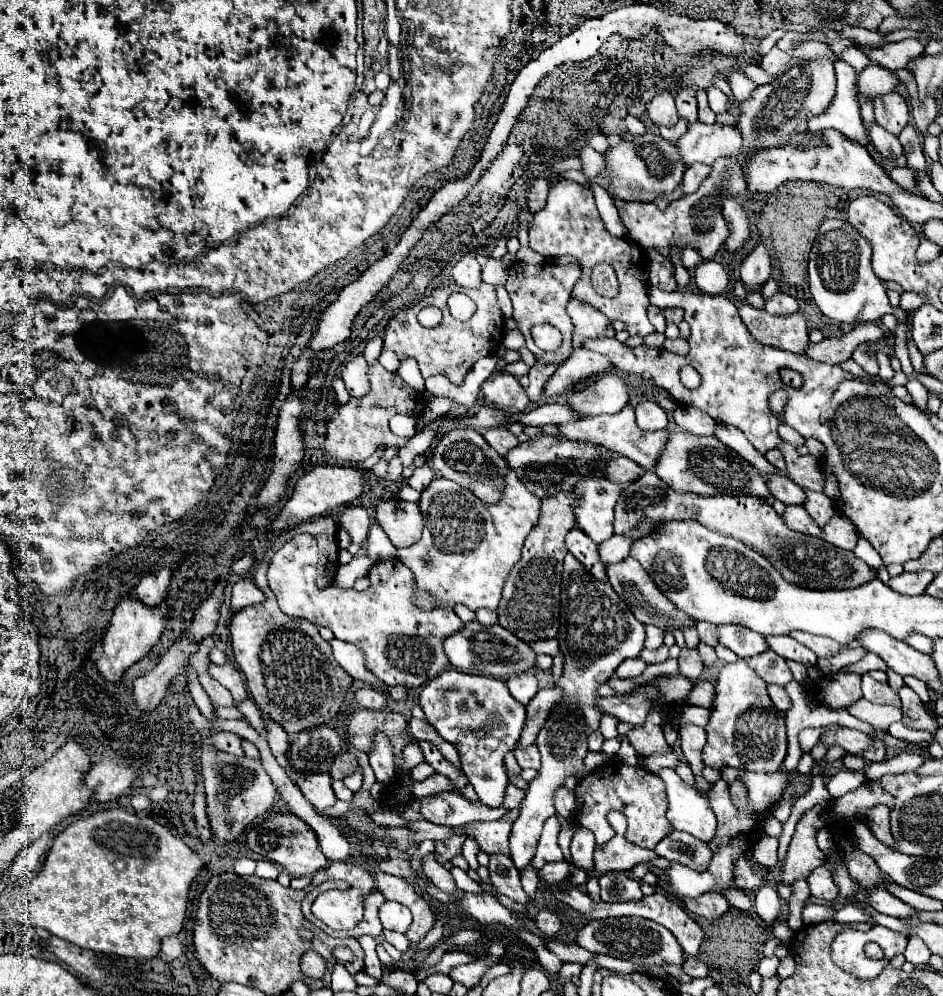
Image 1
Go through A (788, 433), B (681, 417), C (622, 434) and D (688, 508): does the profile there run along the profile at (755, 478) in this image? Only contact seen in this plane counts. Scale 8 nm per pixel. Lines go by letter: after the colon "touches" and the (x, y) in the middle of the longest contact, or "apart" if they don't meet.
A: apart
B: touches (693, 433)
C: touches (663, 448)
D: touches (703, 495)

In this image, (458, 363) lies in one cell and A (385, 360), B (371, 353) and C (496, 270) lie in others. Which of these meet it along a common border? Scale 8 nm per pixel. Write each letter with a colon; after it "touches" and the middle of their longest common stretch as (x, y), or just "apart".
A: touches (392, 353)
B: touches (382, 342)
C: touches (489, 284)

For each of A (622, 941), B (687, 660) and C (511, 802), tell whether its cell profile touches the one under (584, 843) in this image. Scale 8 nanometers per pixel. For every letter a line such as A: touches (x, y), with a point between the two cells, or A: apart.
A: apart
B: apart
C: apart

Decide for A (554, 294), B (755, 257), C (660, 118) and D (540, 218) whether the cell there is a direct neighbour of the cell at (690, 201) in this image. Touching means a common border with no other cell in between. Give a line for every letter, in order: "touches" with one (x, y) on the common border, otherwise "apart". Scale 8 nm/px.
A: apart
B: apart
C: apart
D: touches (632, 241)

